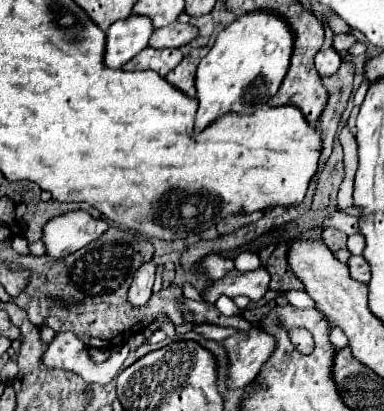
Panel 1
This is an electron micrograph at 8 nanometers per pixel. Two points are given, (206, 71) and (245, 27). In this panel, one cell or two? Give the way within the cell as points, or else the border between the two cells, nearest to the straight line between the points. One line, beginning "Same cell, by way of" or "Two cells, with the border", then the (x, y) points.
Same cell, by way of (230, 55)

